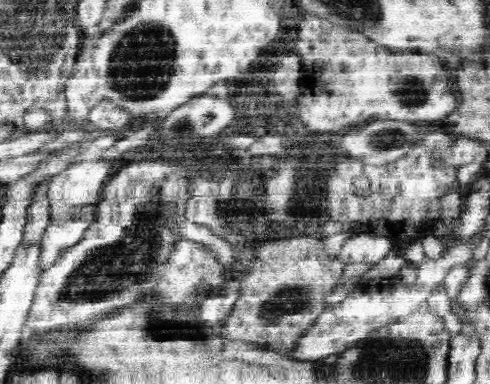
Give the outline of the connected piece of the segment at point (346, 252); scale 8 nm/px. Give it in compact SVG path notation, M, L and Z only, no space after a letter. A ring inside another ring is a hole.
M353 234L342 244L339 260L343 264L357 262L357 264L363 264L363 266L371 266L371 264L381 262L394 249L394 244L383 236Z

